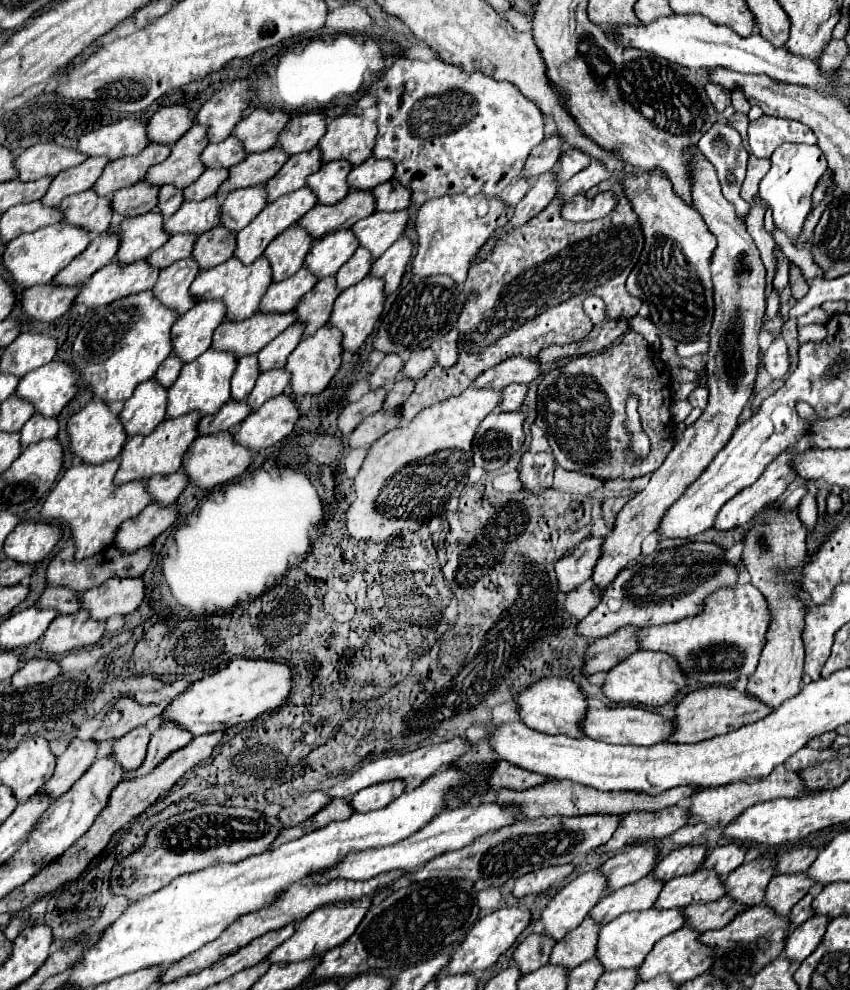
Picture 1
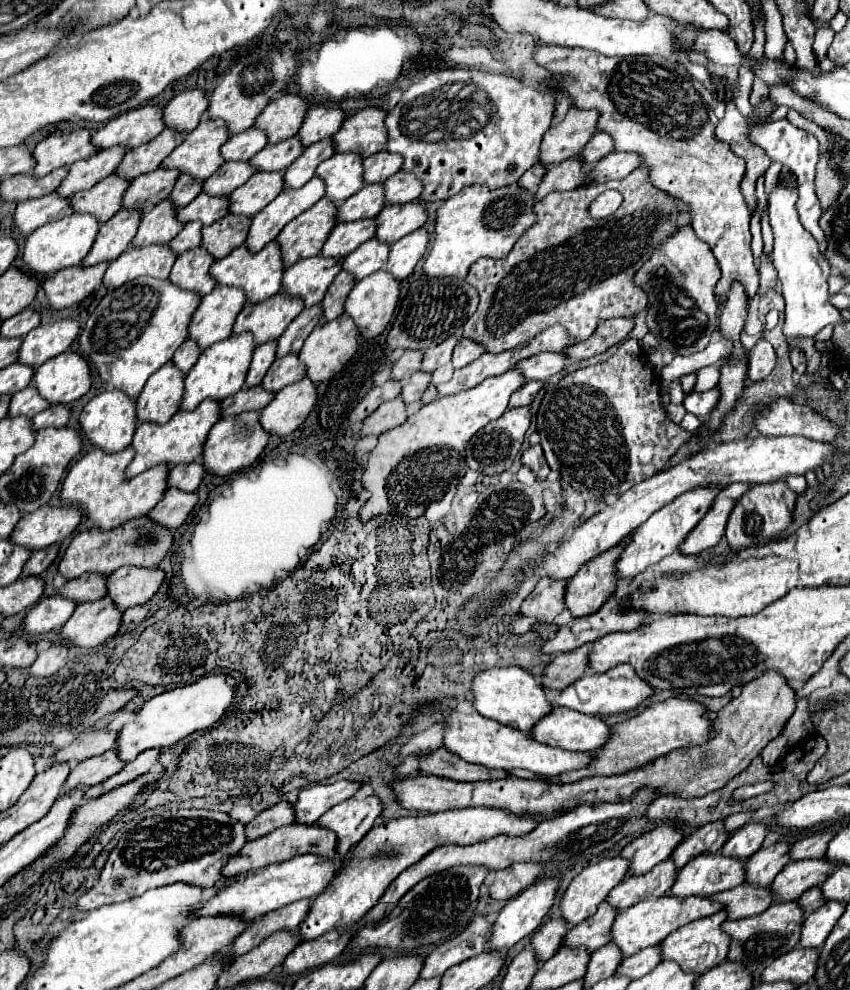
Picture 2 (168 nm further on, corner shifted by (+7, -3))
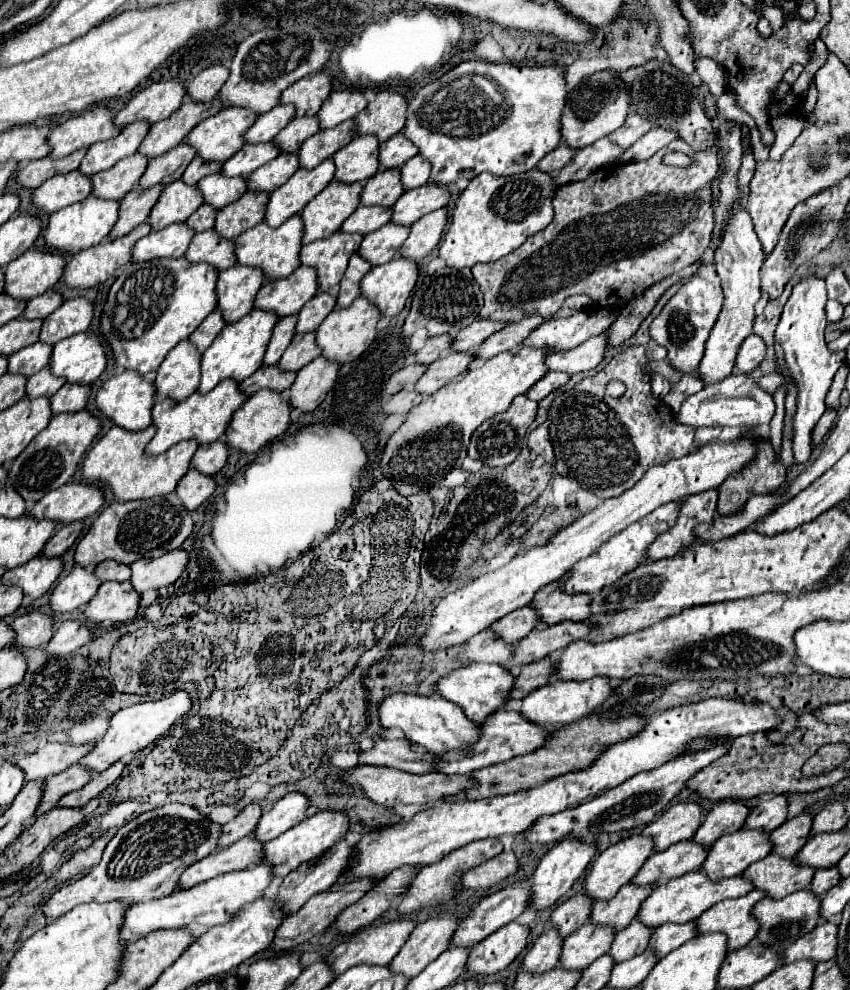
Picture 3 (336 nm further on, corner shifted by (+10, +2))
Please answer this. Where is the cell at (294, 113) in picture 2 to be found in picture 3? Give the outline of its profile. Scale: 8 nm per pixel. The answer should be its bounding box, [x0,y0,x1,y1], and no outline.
[280,72,332,116]

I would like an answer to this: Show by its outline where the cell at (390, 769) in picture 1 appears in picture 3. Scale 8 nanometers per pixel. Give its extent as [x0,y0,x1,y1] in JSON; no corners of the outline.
[252,792,310,842]

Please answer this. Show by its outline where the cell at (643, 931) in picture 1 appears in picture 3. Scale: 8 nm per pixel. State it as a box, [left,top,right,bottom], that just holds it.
[638,870,754,926]

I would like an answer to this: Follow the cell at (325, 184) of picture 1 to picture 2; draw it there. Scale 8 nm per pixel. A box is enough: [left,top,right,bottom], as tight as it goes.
[315,153,365,203]

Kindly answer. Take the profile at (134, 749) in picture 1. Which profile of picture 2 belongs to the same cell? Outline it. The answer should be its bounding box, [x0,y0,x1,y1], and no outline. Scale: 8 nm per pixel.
[63,749,127,791]

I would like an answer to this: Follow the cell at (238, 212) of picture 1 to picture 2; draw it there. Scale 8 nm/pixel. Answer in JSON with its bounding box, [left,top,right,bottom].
[229,173,283,217]

